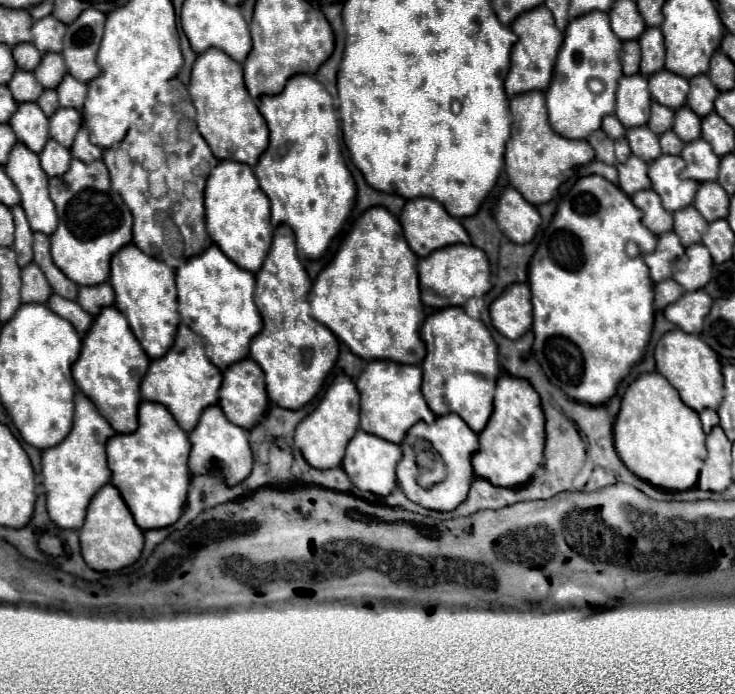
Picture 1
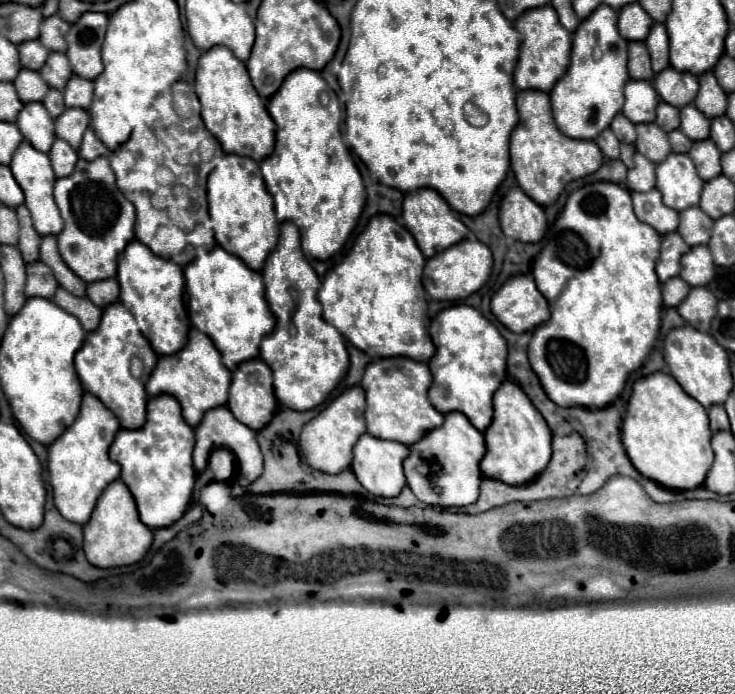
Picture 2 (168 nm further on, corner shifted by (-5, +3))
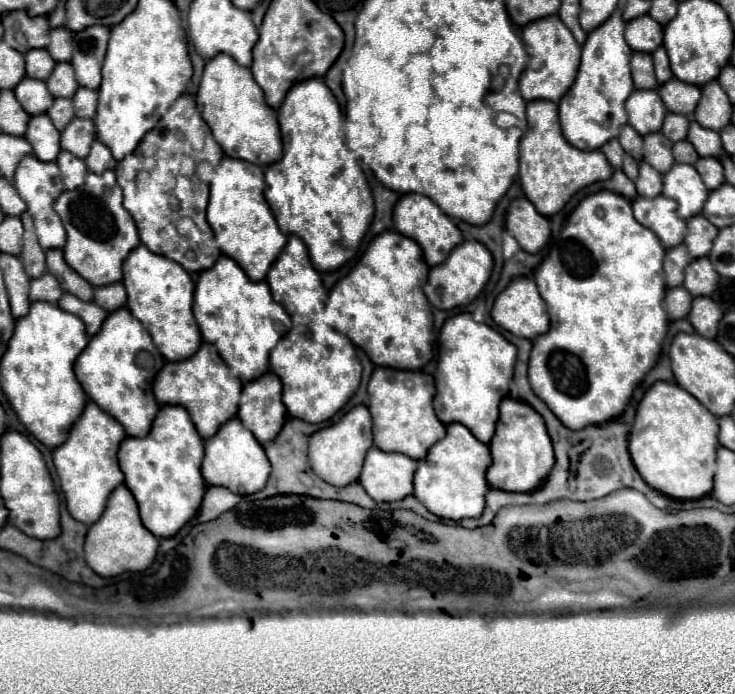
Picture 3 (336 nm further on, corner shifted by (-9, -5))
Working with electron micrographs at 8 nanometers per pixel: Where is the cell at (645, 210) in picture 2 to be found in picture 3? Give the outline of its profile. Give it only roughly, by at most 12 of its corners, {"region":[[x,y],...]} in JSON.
{"region":[[636,197],[634,217],[666,249],[680,245],[686,221],[668,197]]}

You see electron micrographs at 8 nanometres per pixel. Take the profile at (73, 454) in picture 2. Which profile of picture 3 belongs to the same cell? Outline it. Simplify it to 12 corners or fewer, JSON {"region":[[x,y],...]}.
{"region":[[88,401],[54,467],[68,513],[92,525],[124,481],[122,425]]}

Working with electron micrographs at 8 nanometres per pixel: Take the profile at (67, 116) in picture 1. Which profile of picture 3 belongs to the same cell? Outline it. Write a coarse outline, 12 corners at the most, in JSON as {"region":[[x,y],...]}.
{"region":[[74,117],[62,149],[86,157],[96,139],[92,119]]}

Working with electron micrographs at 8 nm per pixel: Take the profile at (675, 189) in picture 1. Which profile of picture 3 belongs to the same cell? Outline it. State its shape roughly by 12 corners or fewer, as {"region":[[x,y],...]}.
{"region":[[692,165],[662,175],[662,195],[682,219],[702,211],[708,189]]}

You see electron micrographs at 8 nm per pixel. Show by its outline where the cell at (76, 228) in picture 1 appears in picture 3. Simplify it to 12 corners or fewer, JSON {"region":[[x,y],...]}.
{"region":[[116,173],[54,203],[66,263],[94,287],[122,281],[140,245]]}

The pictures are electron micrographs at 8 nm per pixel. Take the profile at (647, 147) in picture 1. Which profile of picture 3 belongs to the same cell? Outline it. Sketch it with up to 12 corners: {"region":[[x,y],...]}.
{"region":[[660,131],[644,137],[644,161],[666,173],[672,141]]}

